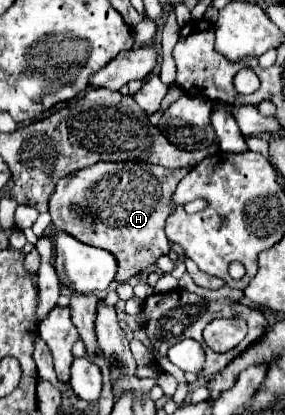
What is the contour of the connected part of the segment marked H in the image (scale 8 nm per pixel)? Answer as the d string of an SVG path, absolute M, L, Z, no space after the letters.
M97 162L89 168L77 170L67 184L65 178L57 182L49 202L53 226L83 244L115 254L119 262L115 280L125 282L155 264L159 256L171 252L163 226L171 210L171 194L189 170L191 168L171 172L145 162Z

